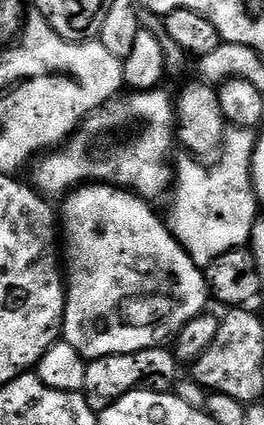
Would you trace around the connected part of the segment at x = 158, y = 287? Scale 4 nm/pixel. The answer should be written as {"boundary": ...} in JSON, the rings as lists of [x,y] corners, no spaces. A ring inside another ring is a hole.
{"boundary":[[[89,183],[81,185],[74,191],[69,191],[63,196],[64,208],[59,208],[58,215],[62,220],[62,259],[66,264],[66,298],[64,300],[64,325],[62,328],[63,342],[74,345],[78,353],[86,361],[101,359],[107,355],[121,355],[122,353],[134,353],[142,349],[150,349],[167,344],[187,323],[194,317],[198,317],[205,310],[204,307],[210,303],[210,292],[208,290],[208,280],[205,272],[193,259],[188,256],[186,249],[171,233],[171,230],[163,218],[160,219],[152,212],[153,204],[145,201],[138,195],[133,195],[131,191],[102,183]]]}

